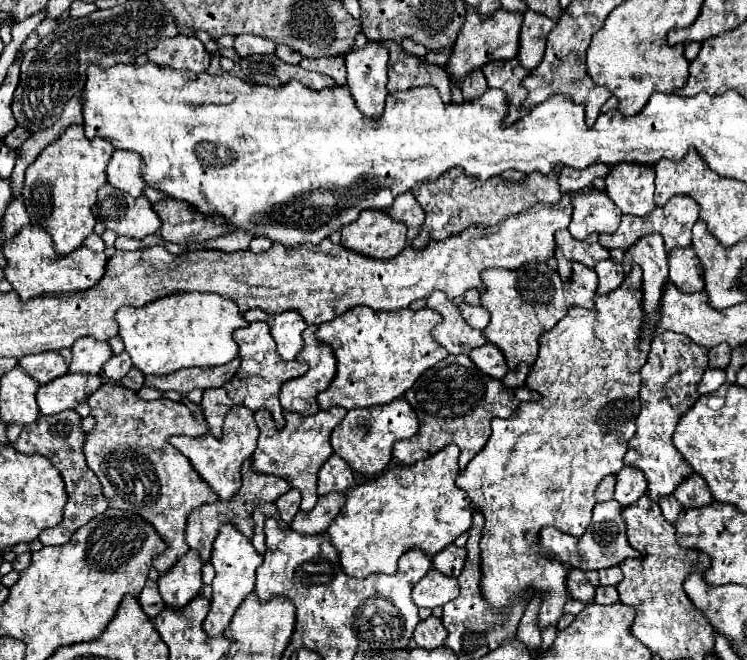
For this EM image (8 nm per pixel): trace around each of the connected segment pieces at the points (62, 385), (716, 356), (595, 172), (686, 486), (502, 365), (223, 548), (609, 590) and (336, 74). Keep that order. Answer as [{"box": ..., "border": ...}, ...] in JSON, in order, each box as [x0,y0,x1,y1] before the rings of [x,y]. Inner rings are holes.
[{"box":[37,372,101,414],"border":[[[67,372],[57,380],[39,386],[37,404],[41,414],[55,414],[63,410],[73,410],[77,404],[87,402],[87,398],[101,386],[99,376],[73,374]]]},{"box":[709,344,731,368],"border":[[[719,344],[709,350],[709,366],[727,368],[729,362],[731,362],[731,348],[727,348],[727,344]]]},{"box":[559,164,609,192],"border":[[[593,164],[585,170],[577,170],[577,168],[563,168],[561,176],[559,176],[559,184],[561,184],[561,192],[577,192],[583,188],[591,188],[595,178],[605,178],[609,174],[609,166],[607,164]]]},{"box":[673,474,713,508],"border":[[[699,474],[687,476],[679,484],[679,488],[675,488],[673,494],[683,504],[683,508],[697,508],[697,506],[705,506],[705,504],[713,502],[709,486],[707,486],[707,482]]]},{"box":[469,342,509,380],"border":[[[491,342],[483,344],[481,348],[475,348],[469,354],[469,358],[477,364],[477,368],[481,368],[485,374],[489,374],[491,378],[497,378],[497,380],[501,380],[509,370],[503,352]]]},{"box":[203,524,263,636],"border":[[[225,524],[225,528],[219,528],[219,536],[213,544],[211,564],[215,566],[215,578],[213,578],[213,598],[211,598],[211,610],[203,622],[203,630],[209,636],[219,636],[229,626],[235,610],[255,590],[255,570],[261,566],[263,556],[253,548],[251,540],[241,534],[233,524]]]},{"box":[595,586,619,604],"border":[[[599,586],[597,592],[595,592],[595,602],[599,602],[599,604],[617,604],[619,596],[617,596],[615,586]]]},{"box":[299,56,347,86],"border":[[[333,56],[333,58],[303,58],[299,66],[305,68],[305,70],[327,74],[339,86],[343,86],[347,82],[347,72],[345,72],[345,60],[343,60],[343,56]]]}]

